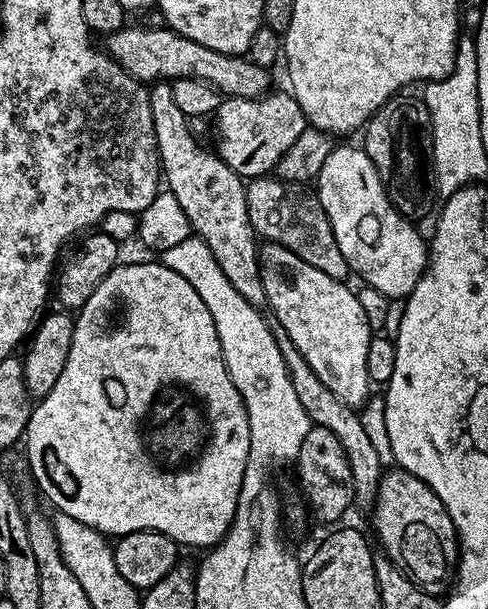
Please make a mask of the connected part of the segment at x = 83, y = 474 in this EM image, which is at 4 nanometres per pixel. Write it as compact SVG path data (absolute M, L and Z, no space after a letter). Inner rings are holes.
M159 261L124 265L117 264L100 281L98 288L90 292L90 300L86 300L86 304L75 315L72 324L74 336L70 340L70 356L66 356L66 368L62 368L62 376L58 376L58 381L54 388L50 388L48 395L32 407L26 431L28 466L32 469L32 478L36 481L37 488L57 506L55 509L59 513L74 516L74 520L99 530L105 536L153 530L174 540L181 547L211 548L226 536L238 508L238 492L242 492L242 476L246 472L250 452L250 424L244 401L238 388L234 388L234 380L230 380L218 332L214 328L214 316L210 316L210 308L202 304L202 296L194 292L192 285L182 275L166 268ZM116 298L124 305L124 326L117 330L114 323L104 322L104 317L115 308Z

